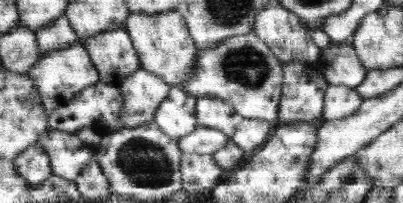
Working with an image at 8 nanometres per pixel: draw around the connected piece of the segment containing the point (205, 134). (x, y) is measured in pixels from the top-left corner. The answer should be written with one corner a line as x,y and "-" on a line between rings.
196,127
191,133
178,139
183,155
197,153
199,155
212,155
221,147
225,147
229,141
229,136
223,131
211,127

